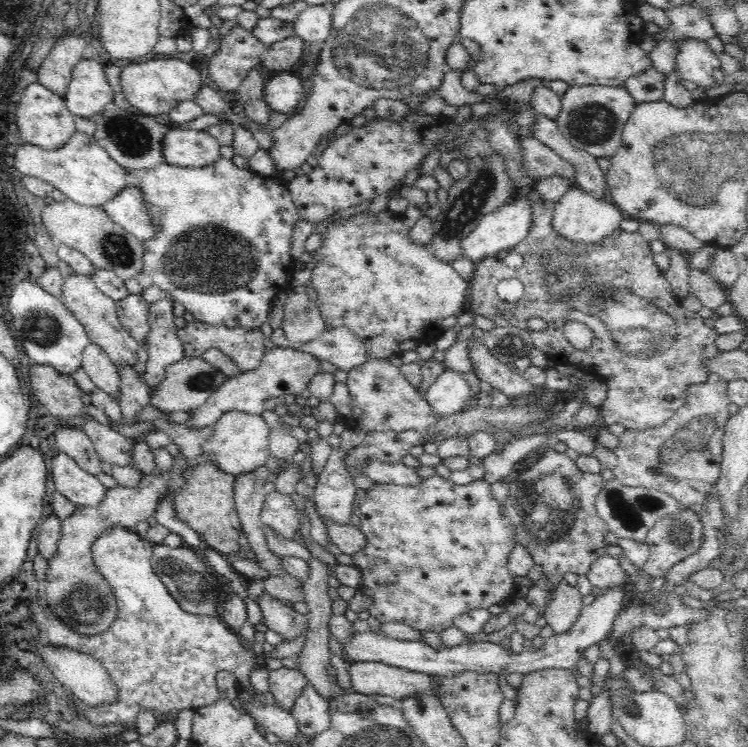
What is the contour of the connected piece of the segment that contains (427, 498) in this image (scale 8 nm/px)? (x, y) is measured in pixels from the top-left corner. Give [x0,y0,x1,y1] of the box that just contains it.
[351,475,518,633]

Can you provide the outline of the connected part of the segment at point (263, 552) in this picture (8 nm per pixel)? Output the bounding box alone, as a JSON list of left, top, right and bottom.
[234,465,287,576]

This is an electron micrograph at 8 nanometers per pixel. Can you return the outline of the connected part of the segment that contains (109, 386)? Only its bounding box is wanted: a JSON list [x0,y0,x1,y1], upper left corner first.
[81,342,121,398]

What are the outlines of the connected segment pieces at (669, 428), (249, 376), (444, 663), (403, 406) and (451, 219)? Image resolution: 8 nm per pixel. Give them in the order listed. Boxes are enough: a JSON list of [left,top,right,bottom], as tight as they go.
[[614,373,732,507],[184,347,320,429],[343,584,629,676],[346,359,441,432],[426,152,517,265]]

